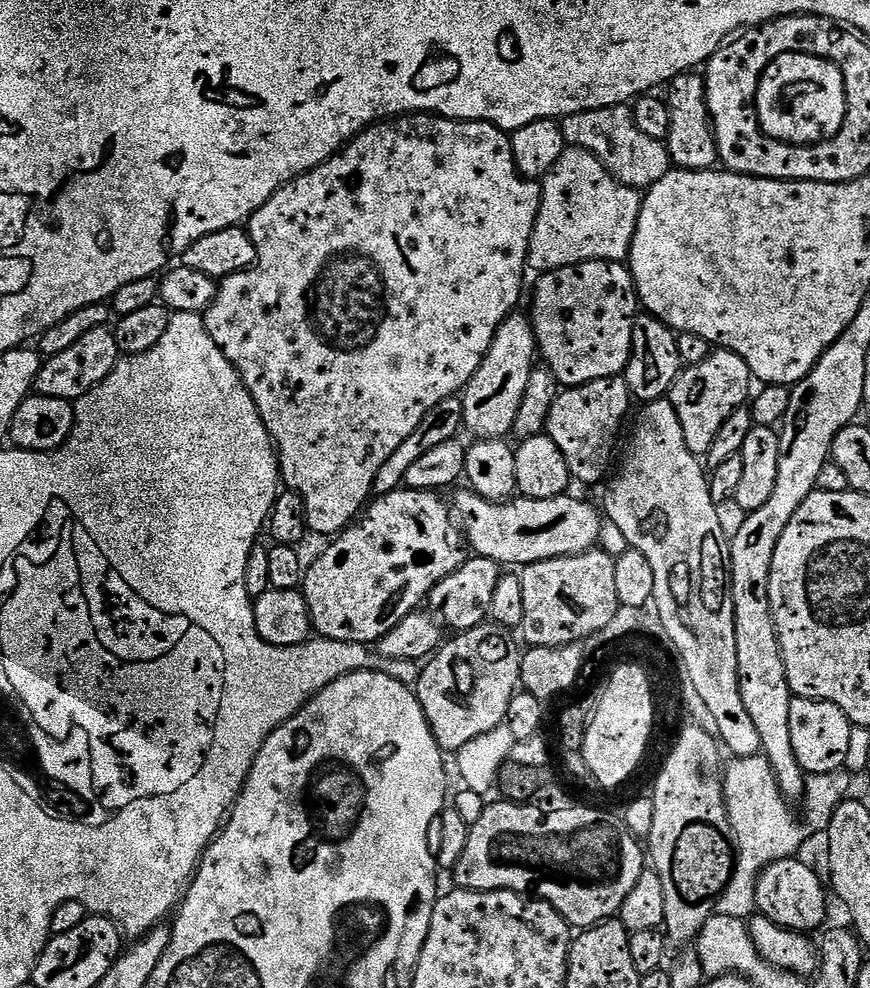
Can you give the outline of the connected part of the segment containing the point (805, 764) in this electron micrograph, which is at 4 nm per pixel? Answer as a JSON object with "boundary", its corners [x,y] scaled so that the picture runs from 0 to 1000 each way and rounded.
{"boundary":[[[911,704],[908,711],[908,751],[913,754],[913,765],[918,780],[929,785],[940,783],[954,783],[964,781],[970,777],[972,762],[977,759],[977,743],[980,739],[980,732],[963,715],[959,715],[948,709],[932,709],[921,704]]]}

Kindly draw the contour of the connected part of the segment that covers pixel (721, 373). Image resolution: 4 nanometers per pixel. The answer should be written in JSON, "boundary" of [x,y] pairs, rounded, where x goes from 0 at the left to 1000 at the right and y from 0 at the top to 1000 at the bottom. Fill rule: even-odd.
{"boundary":[[[831,354],[820,355],[810,365],[787,371],[783,376],[770,398],[770,404],[779,419],[779,425],[784,427],[784,439],[789,439],[789,451],[799,462],[813,463],[814,456],[821,451],[821,443],[825,443],[825,435],[830,435],[830,427],[834,427],[839,419],[844,419],[849,413],[861,408],[860,392],[863,389],[867,389],[867,382],[854,362],[843,356]]]}

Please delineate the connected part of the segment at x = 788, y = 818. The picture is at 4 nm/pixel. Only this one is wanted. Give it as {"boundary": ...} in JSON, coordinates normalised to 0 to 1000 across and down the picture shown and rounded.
{"boundary":[[[875,763],[862,767],[846,767],[840,771],[843,773],[838,777],[836,774],[831,778],[830,784],[832,787],[834,818],[839,824],[839,834],[844,836],[844,844],[846,845],[846,879],[841,882],[841,888],[834,897],[834,901],[823,912],[822,924],[859,932],[870,922],[869,898],[874,892],[874,886],[886,874],[895,870],[911,869],[918,863],[915,861],[924,854],[924,838],[915,831],[915,826],[910,823],[911,815],[902,810],[897,799],[898,790],[894,788],[882,765]]]}

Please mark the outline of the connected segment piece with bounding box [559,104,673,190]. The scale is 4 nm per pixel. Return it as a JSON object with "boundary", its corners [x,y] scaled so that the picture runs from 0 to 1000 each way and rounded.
{"boundary":[[[722,105],[655,115],[643,122],[643,128],[653,150],[668,150],[683,156],[701,177],[721,190],[747,191],[774,169],[767,145],[738,136]]]}

